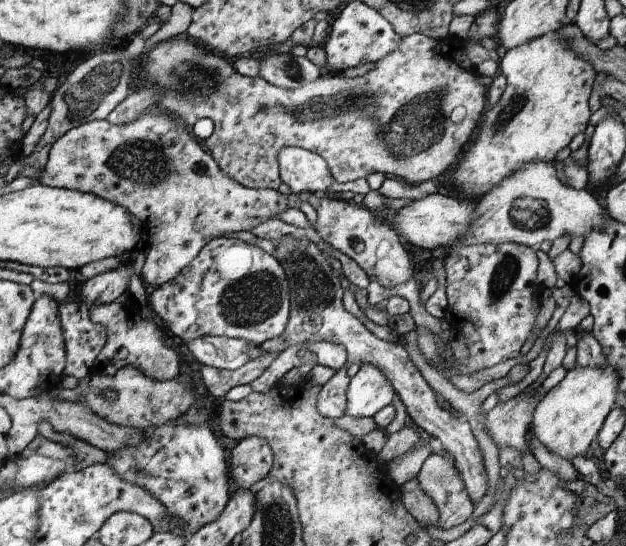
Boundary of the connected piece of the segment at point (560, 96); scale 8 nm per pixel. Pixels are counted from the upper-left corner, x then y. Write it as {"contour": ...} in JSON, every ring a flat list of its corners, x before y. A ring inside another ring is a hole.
{"contour":[[550,34,540,36,539,39,520,44,519,47,510,48,501,53,498,66,506,77,507,85,498,99,496,106,488,110,484,122,480,124,480,132,476,132,476,140,465,148,460,164,456,165,452,182,464,194,471,196,478,202,492,188,496,188,508,176,512,176,520,166,532,162,553,162,556,154,570,144,570,140,580,133,584,133,590,118,590,92,598,72,592,70,588,64,590,60,580,56,568,40,552,38]]}

